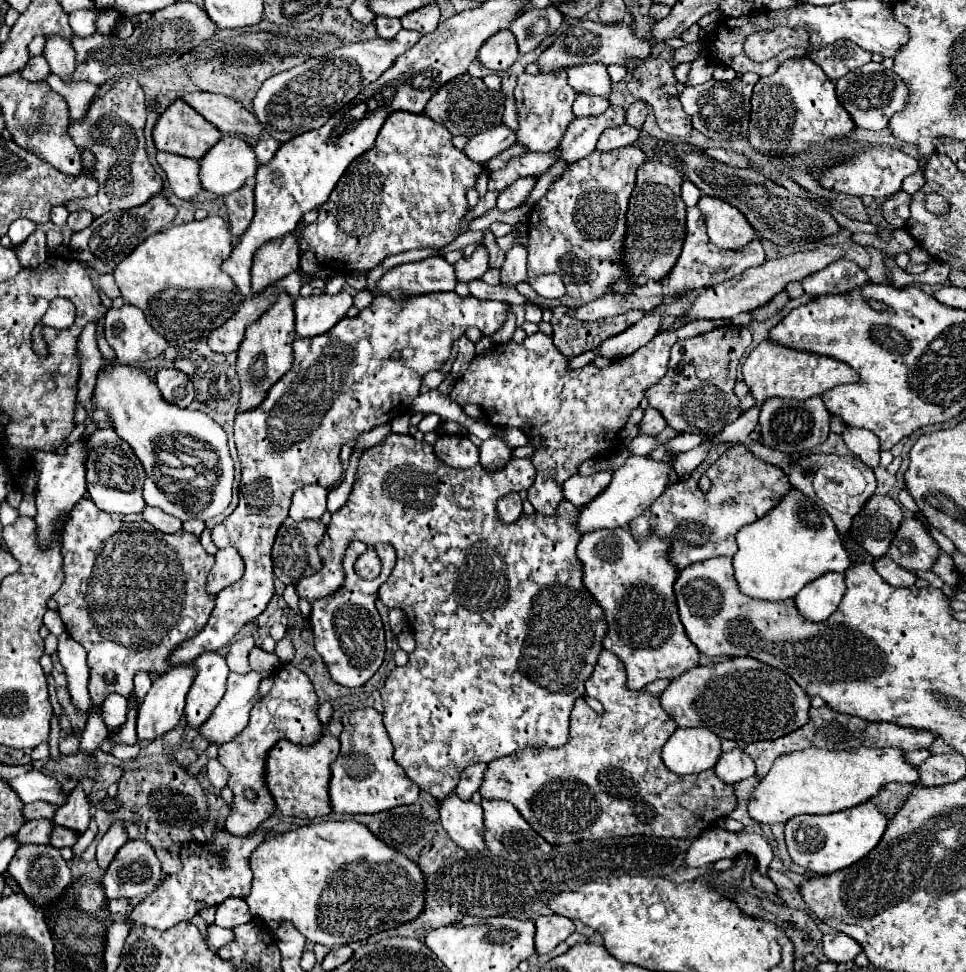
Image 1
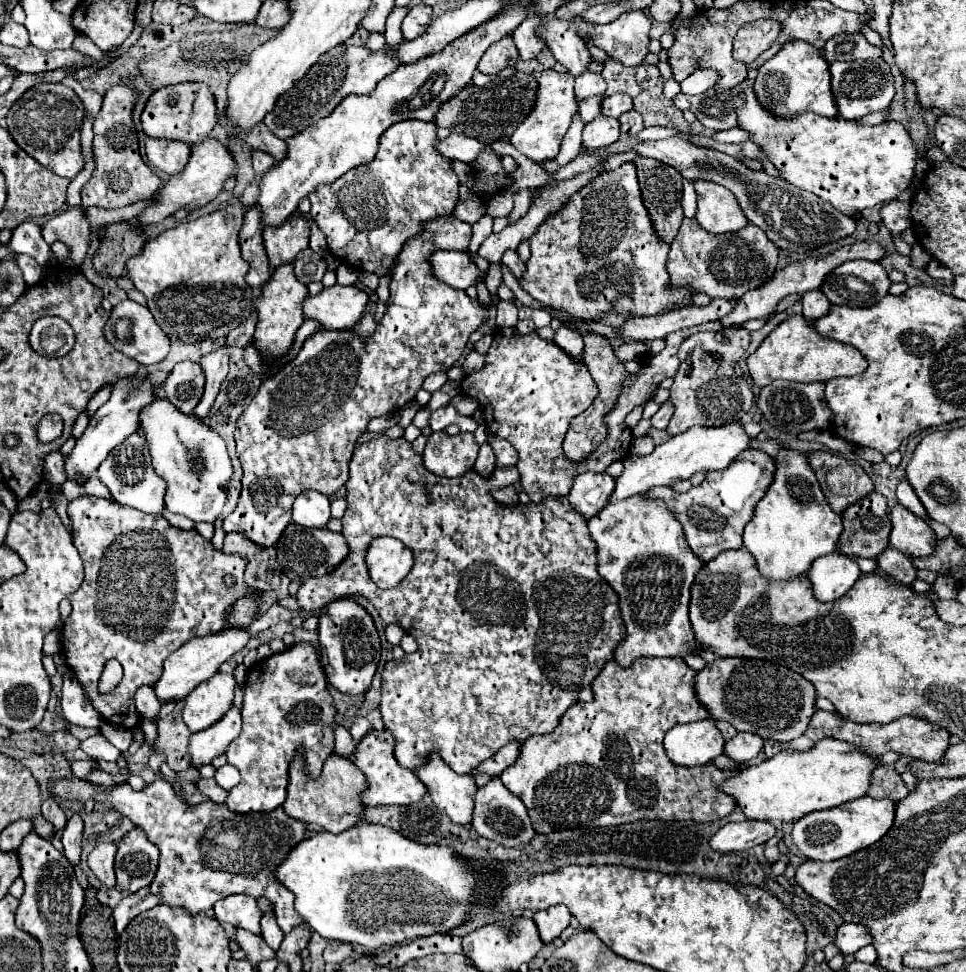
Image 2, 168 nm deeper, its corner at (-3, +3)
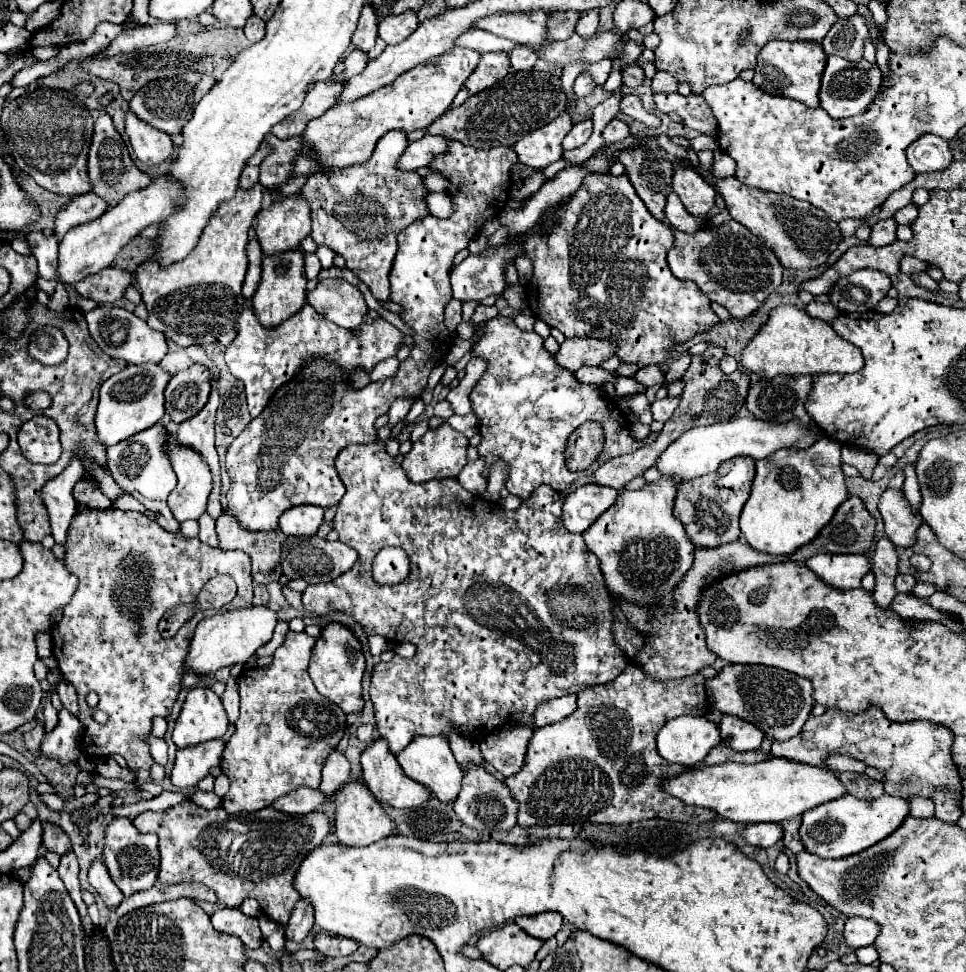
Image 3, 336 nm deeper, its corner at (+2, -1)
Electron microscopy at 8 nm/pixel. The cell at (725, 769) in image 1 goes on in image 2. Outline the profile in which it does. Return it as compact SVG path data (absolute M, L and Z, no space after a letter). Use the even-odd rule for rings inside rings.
M737 732L731 740L725 742L725 754L737 762L753 760L763 748L763 738L753 732Z

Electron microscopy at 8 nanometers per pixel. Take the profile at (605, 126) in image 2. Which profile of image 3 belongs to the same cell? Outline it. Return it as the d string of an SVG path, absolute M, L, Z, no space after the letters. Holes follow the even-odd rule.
M592 120L576 122L574 128L566 134L566 140L562 140L562 148L564 148L564 150L572 150L572 148L578 148L578 146L586 144L586 140L588 140L590 134L592 134L592 126L594 126Z

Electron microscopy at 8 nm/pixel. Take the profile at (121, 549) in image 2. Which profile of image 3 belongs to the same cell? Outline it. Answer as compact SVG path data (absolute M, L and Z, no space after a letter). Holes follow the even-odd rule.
M78 508L78 512L74 514L74 518L72 518L72 522L70 522L70 528L68 528L66 558L64 558L64 560L66 560L66 568L70 568L70 572L74 572L74 574L80 578L80 584L78 584L78 590L76 590L74 598L70 600L70 604L64 606L64 616L62 616L62 620L60 620L58 624L55 624L51 630L52 642L54 642L52 652L54 652L54 658L58 660L58 668L60 668L62 678L64 678L66 682L70 682L70 684L76 688L76 694L78 694L78 704L80 704L80 716L78 716L78 718L80 718L82 724L86 726L84 752L90 754L90 756L122 754L122 756L128 760L128 768L130 768L130 770L140 770L140 768L148 770L148 768L154 764L154 760L152 760L152 756L150 756L150 752L148 752L148 746L146 746L144 738L150 734L152 718L154 718L154 716L168 716L170 710L172 710L172 704L174 704L176 698L178 698L178 692L180 692L180 678L182 678L182 672L178 672L178 668L182 668L182 656L186 656L186 648L190 646L190 640L192 640L192 636L194 636L194 628L196 628L196 624L198 624L202 618L206 618L206 612L196 612L196 614L192 616L192 620L188 620L188 622L178 630L178 634L176 634L174 638L170 638L170 640L164 640L164 638L160 636L160 632L158 632L158 622L160 622L160 618L162 618L168 610L176 608L176 606L186 604L186 602L194 604L198 592L202 590L202 586L204 586L210 578L214 578L216 574L230 574L230 576L236 580L236 584L238 584L238 594L236 594L236 598L232 600L232 606L230 606L230 608L222 608L220 612L230 612L230 610L240 610L240 608L252 606L250 556L246 556L246 552L242 552L242 550L224 552L222 548L206 546L206 544L202 544L198 538L186 538L186 536L182 536L180 532L166 532L164 528L160 528L154 520L150 520L150 518L144 516L142 512ZM90 692L96 692L96 694L100 696L100 702L98 702L96 708L90 708L90 706L86 704L86 700L84 700ZM96 710L102 710L102 712L108 714L108 722L106 722L106 724L98 724L98 722L92 720L92 714L94 714Z

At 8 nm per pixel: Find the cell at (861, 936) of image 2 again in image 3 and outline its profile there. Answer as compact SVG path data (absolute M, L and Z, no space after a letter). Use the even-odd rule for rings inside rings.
M848 918L844 926L844 942L848 948L858 950L864 946L872 946L878 936L878 924L874 920L862 918Z

